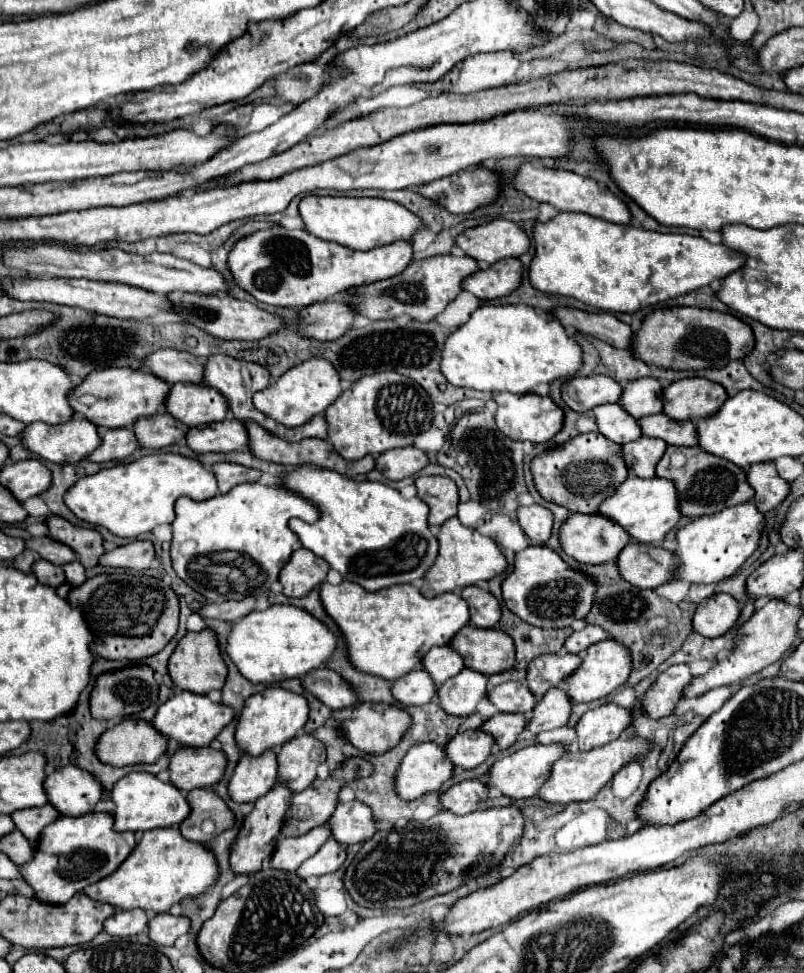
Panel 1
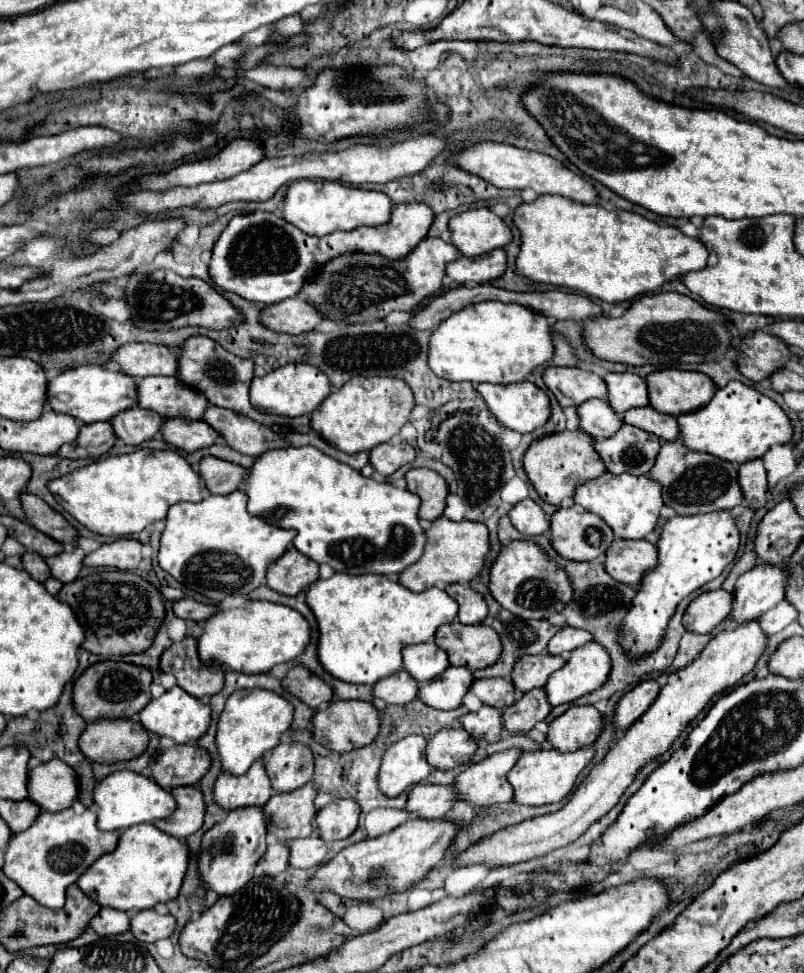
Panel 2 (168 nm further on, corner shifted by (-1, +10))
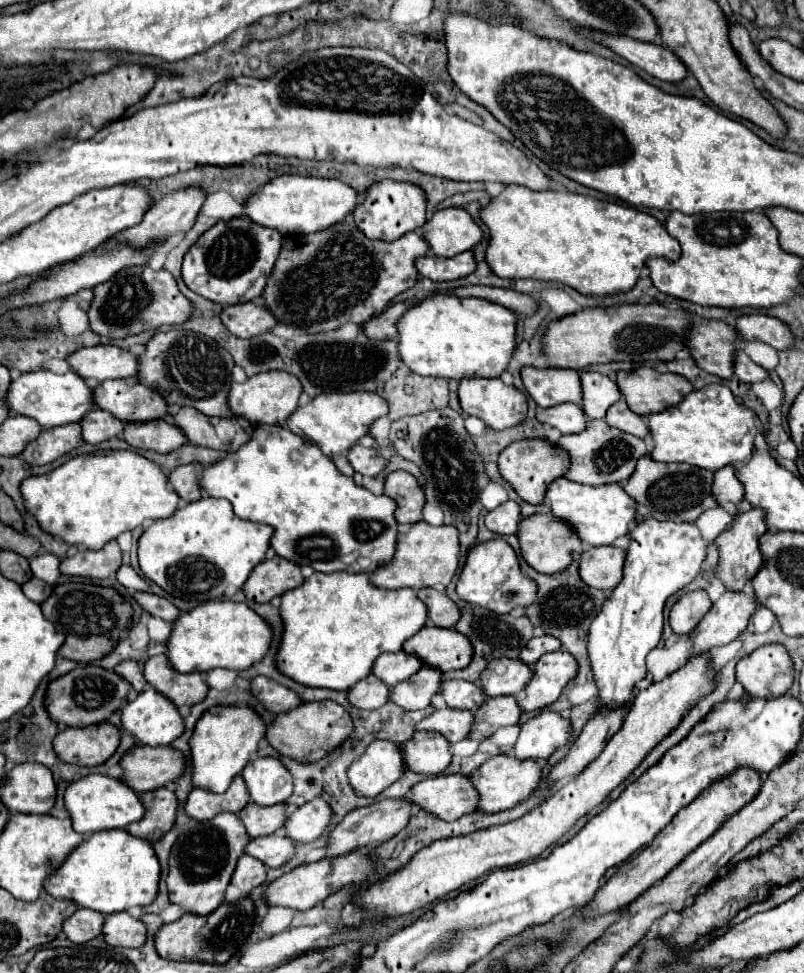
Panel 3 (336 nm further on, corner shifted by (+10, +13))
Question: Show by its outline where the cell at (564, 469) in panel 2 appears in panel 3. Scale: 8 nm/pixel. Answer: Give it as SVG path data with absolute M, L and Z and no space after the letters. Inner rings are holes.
M518 440L518 442L512 442L510 446L506 446L502 452L500 452L500 458L498 458L498 470L500 470L500 476L516 490L516 494L528 502L528 504L542 504L544 500L544 492L546 492L546 486L560 478L564 474L564 470L568 470L568 454L560 448L556 448L552 442L548 440Z

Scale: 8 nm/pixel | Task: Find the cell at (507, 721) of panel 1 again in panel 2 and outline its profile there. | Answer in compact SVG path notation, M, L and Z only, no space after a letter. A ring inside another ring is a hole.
M483 705L479 711L467 713L459 723L475 739L485 739L487 743L495 743L503 735L503 711L491 709L491 705Z

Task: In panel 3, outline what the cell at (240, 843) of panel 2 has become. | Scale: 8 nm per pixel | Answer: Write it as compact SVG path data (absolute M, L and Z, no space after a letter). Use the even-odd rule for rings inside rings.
M218 814L216 818L198 824L192 832L180 836L168 858L168 896L170 902L180 906L184 914L200 914L208 916L214 912L222 900L226 886L234 874L238 858L244 854L244 846L248 844L248 834L244 832L244 824L236 814Z

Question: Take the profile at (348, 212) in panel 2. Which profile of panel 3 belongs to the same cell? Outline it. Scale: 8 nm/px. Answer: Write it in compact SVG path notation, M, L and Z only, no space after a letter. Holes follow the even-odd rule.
M284 174L264 184L244 202L244 216L248 216L252 222L260 226L274 228L286 236L312 234L342 222L346 214L350 214L356 208L356 196L356 190L340 180Z

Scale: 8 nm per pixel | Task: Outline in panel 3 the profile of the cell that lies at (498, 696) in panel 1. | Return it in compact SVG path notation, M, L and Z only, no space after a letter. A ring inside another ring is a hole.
M446 680L446 682L442 682L438 694L444 696L448 708L456 708L456 710L472 710L474 712L486 700L480 686L466 682L466 680Z

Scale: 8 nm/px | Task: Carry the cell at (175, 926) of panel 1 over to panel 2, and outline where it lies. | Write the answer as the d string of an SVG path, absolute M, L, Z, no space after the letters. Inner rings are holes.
M145 909L133 915L131 931L139 941L155 943L159 939L171 937L177 927L177 919L173 915L159 915L155 909Z

